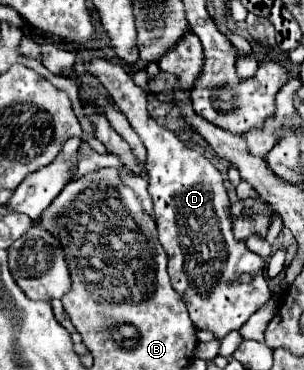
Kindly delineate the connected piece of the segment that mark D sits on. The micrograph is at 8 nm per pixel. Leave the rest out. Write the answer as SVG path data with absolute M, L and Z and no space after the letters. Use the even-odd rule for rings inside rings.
M27 27L27 35L35 43L47 43L63 51L79 53L87 73L99 79L119 111L129 119L131 127L147 147L145 169L149 173L149 193L153 199L159 241L169 257L169 277L173 289L187 303L189 317L197 329L211 331L215 339L223 339L227 333L239 331L255 311L267 305L271 291L263 275L265 259L251 253L245 243L233 235L233 221L227 211L231 203L221 173L201 153L185 147L173 131L155 123L155 119L147 113L145 91L133 83L121 65L103 59L99 51L91 51L77 43L67 43L31 27ZM243 273L253 277L249 285L229 285Z

